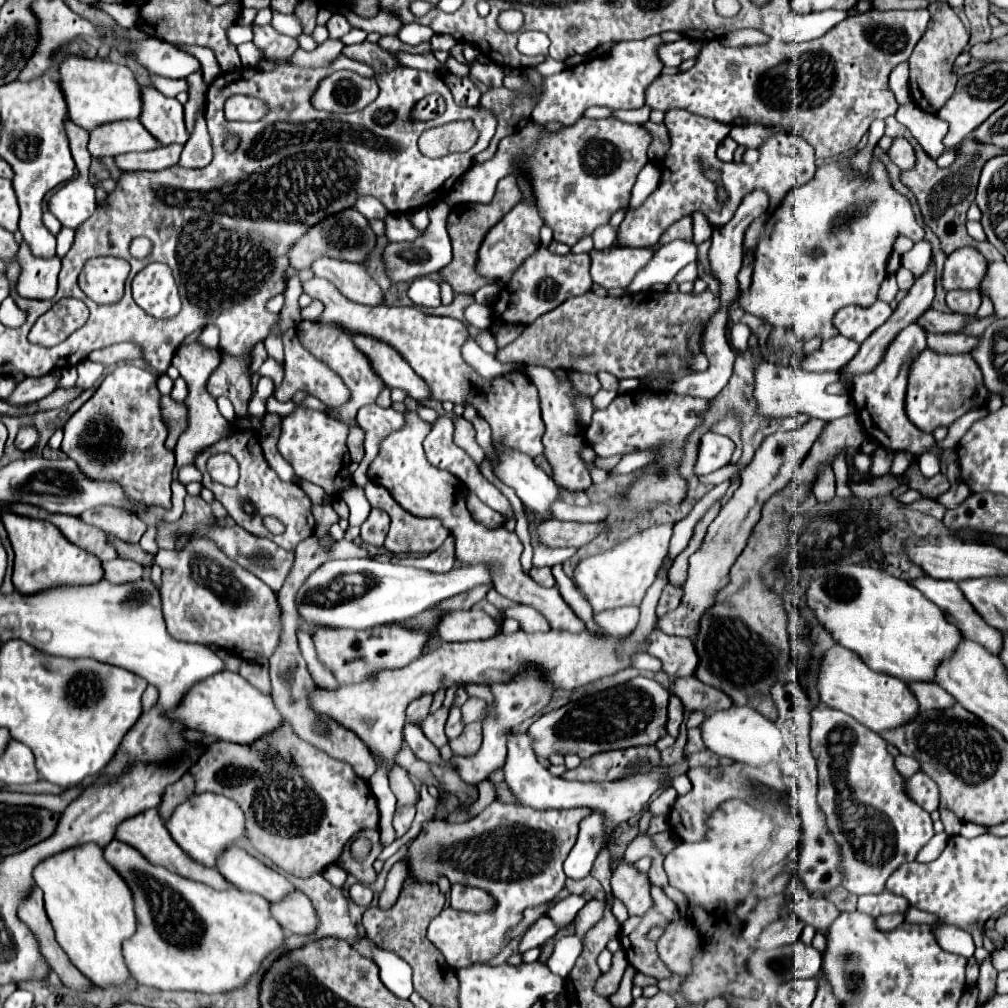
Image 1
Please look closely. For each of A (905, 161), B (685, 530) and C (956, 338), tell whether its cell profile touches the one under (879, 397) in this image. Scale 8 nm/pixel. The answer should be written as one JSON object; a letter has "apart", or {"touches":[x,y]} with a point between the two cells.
{"A":"apart","B":"apart","C":{"touches":[926,340]}}

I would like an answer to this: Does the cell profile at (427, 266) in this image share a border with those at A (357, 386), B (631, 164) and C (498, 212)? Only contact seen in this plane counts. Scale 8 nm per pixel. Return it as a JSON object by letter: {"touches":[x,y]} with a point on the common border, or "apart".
{"A":"apart","B":{"touches":[447,203]},"C":{"touches":[450,240]}}

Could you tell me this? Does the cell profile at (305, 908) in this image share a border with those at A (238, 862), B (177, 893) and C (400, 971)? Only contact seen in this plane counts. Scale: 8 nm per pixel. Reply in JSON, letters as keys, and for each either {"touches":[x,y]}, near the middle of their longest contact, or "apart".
{"A":{"touches":[284,898]},"B":{"touches":[274,918]},"C":"apart"}

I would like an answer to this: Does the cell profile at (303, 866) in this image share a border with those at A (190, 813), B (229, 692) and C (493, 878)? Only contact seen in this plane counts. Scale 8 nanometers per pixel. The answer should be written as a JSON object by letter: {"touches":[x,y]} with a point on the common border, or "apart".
{"A":{"touches":[235,802]},"B":{"touches":[247,743]},"C":"apart"}

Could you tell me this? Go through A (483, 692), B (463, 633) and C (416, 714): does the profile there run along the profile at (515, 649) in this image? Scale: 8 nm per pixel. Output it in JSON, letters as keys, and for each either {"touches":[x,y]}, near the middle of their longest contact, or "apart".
{"A":{"touches":[476,682]},"B":{"touches":[471,640]},"C":{"touches":[415,699]}}

